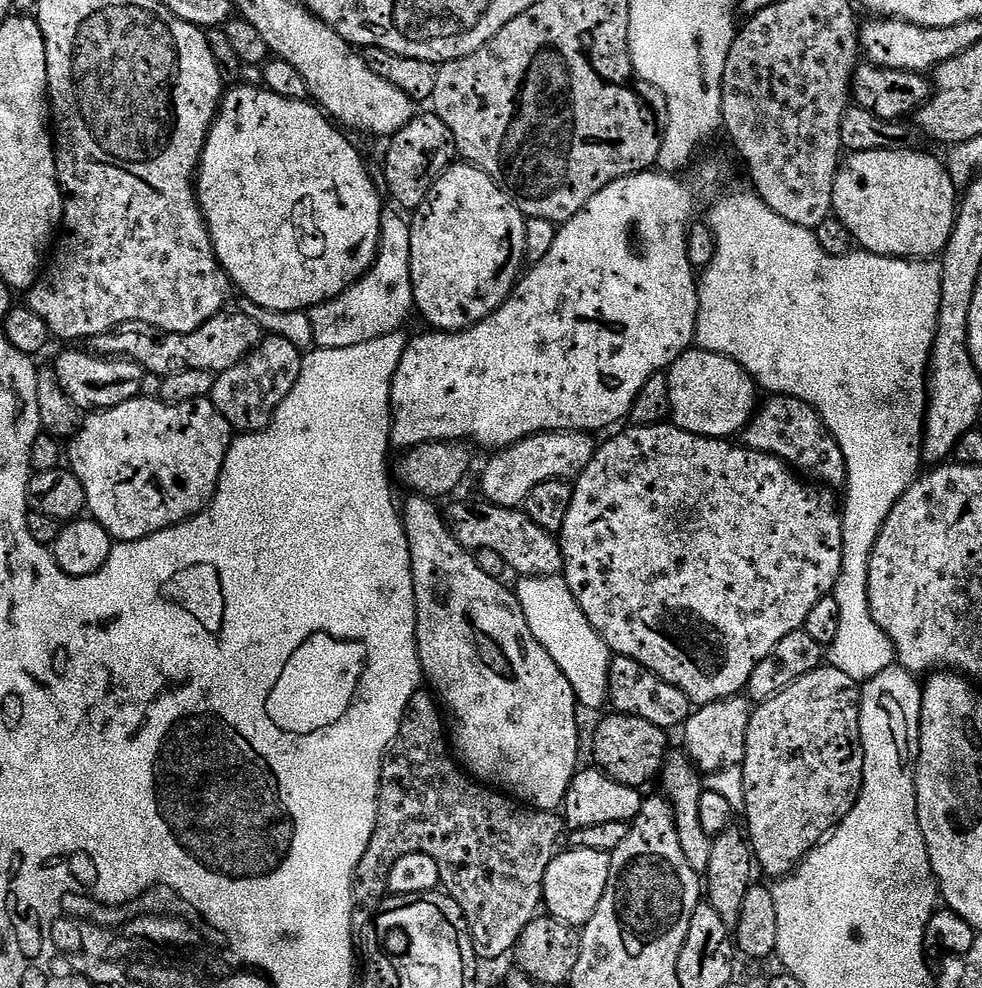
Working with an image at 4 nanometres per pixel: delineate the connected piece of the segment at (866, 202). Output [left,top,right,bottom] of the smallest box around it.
[832,148,958,258]

